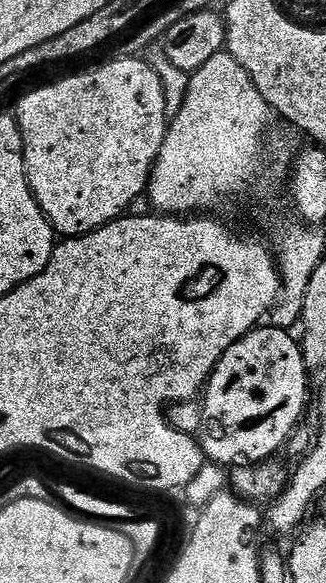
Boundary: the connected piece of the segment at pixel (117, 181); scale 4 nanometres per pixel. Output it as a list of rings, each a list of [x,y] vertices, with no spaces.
[[[124,57],[113,59],[107,65],[99,67],[95,73],[78,73],[75,77],[66,77],[63,81],[54,81],[43,89],[34,89],[18,105],[16,120],[18,130],[22,133],[22,158],[26,168],[26,178],[30,184],[30,190],[34,198],[38,200],[38,206],[44,211],[44,215],[50,220],[50,225],[55,234],[67,237],[82,237],[85,233],[96,231],[108,223],[118,220],[127,212],[126,209],[138,196],[147,192],[150,183],[150,172],[154,170],[156,159],[160,155],[160,147],[166,138],[168,118],[164,107],[164,87],[156,75],[154,66],[138,57]]]

